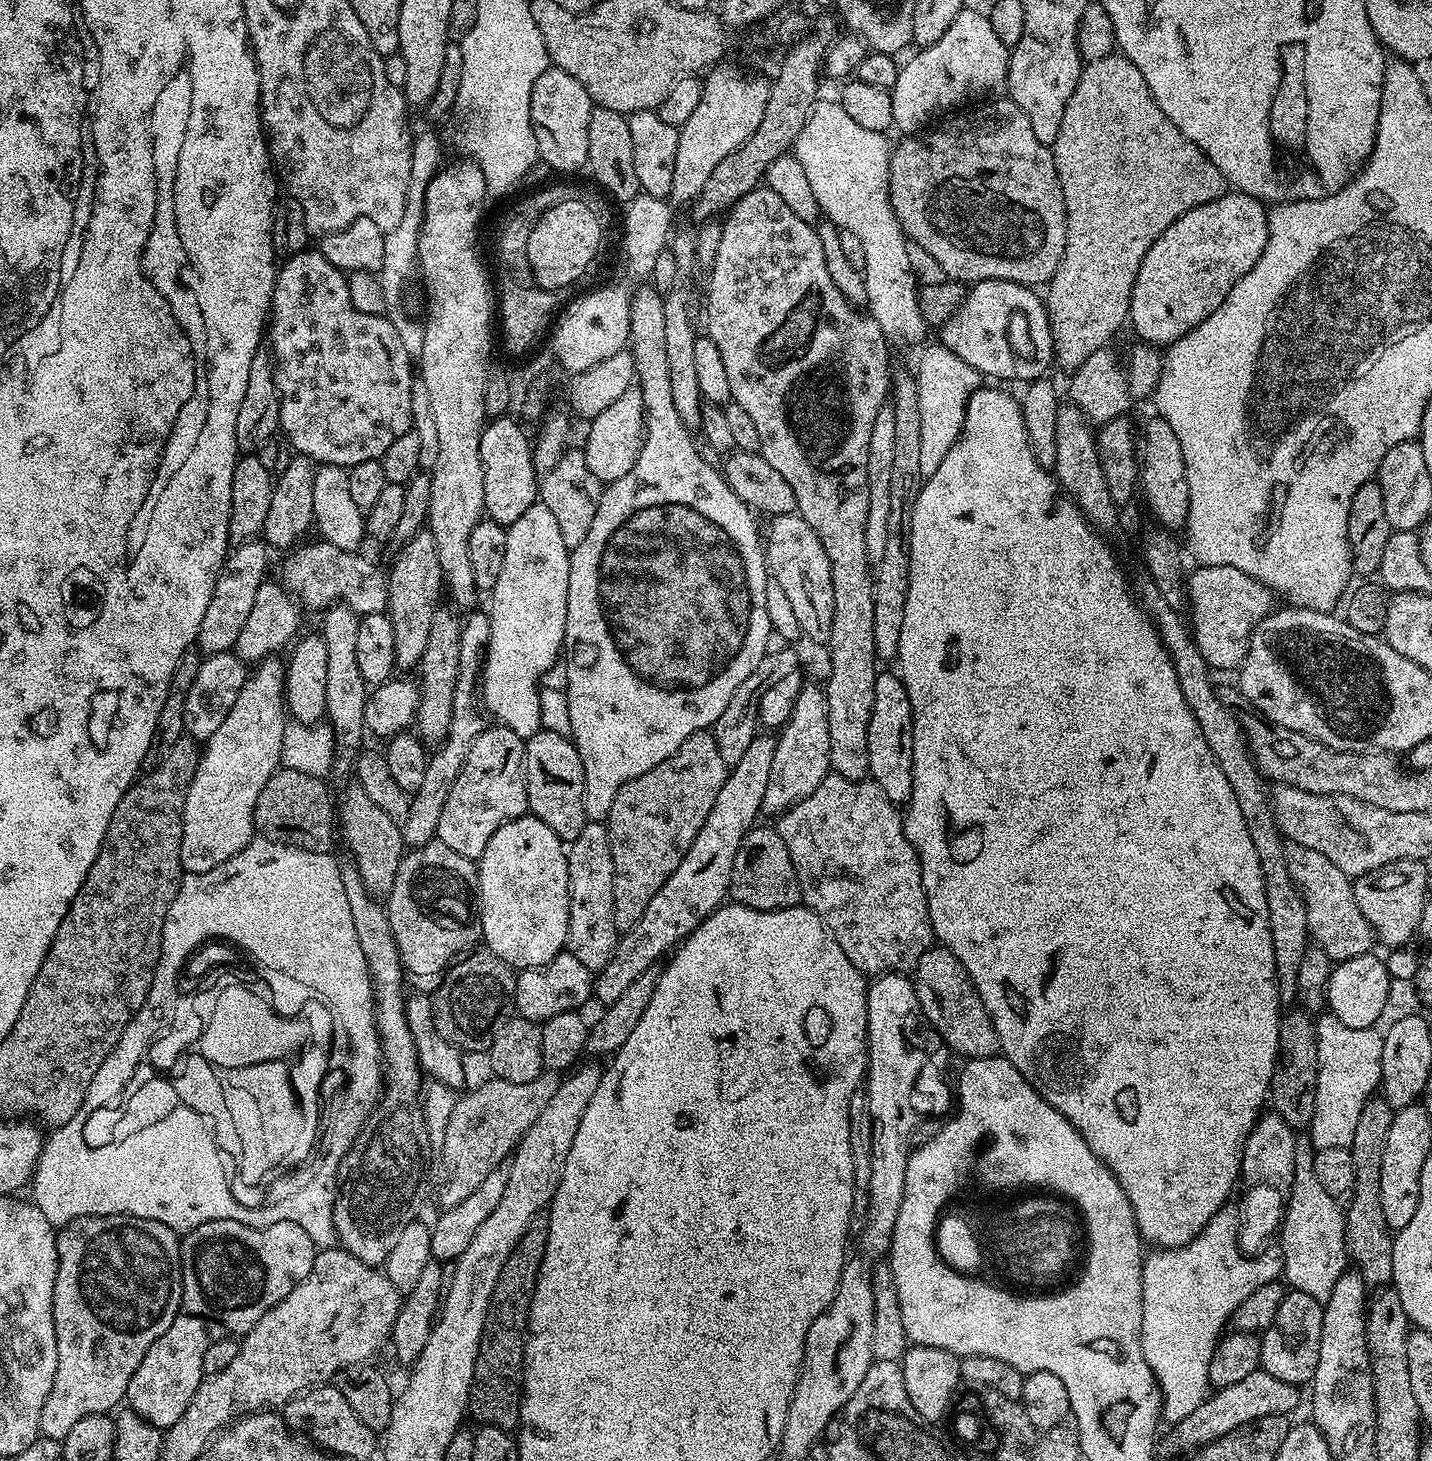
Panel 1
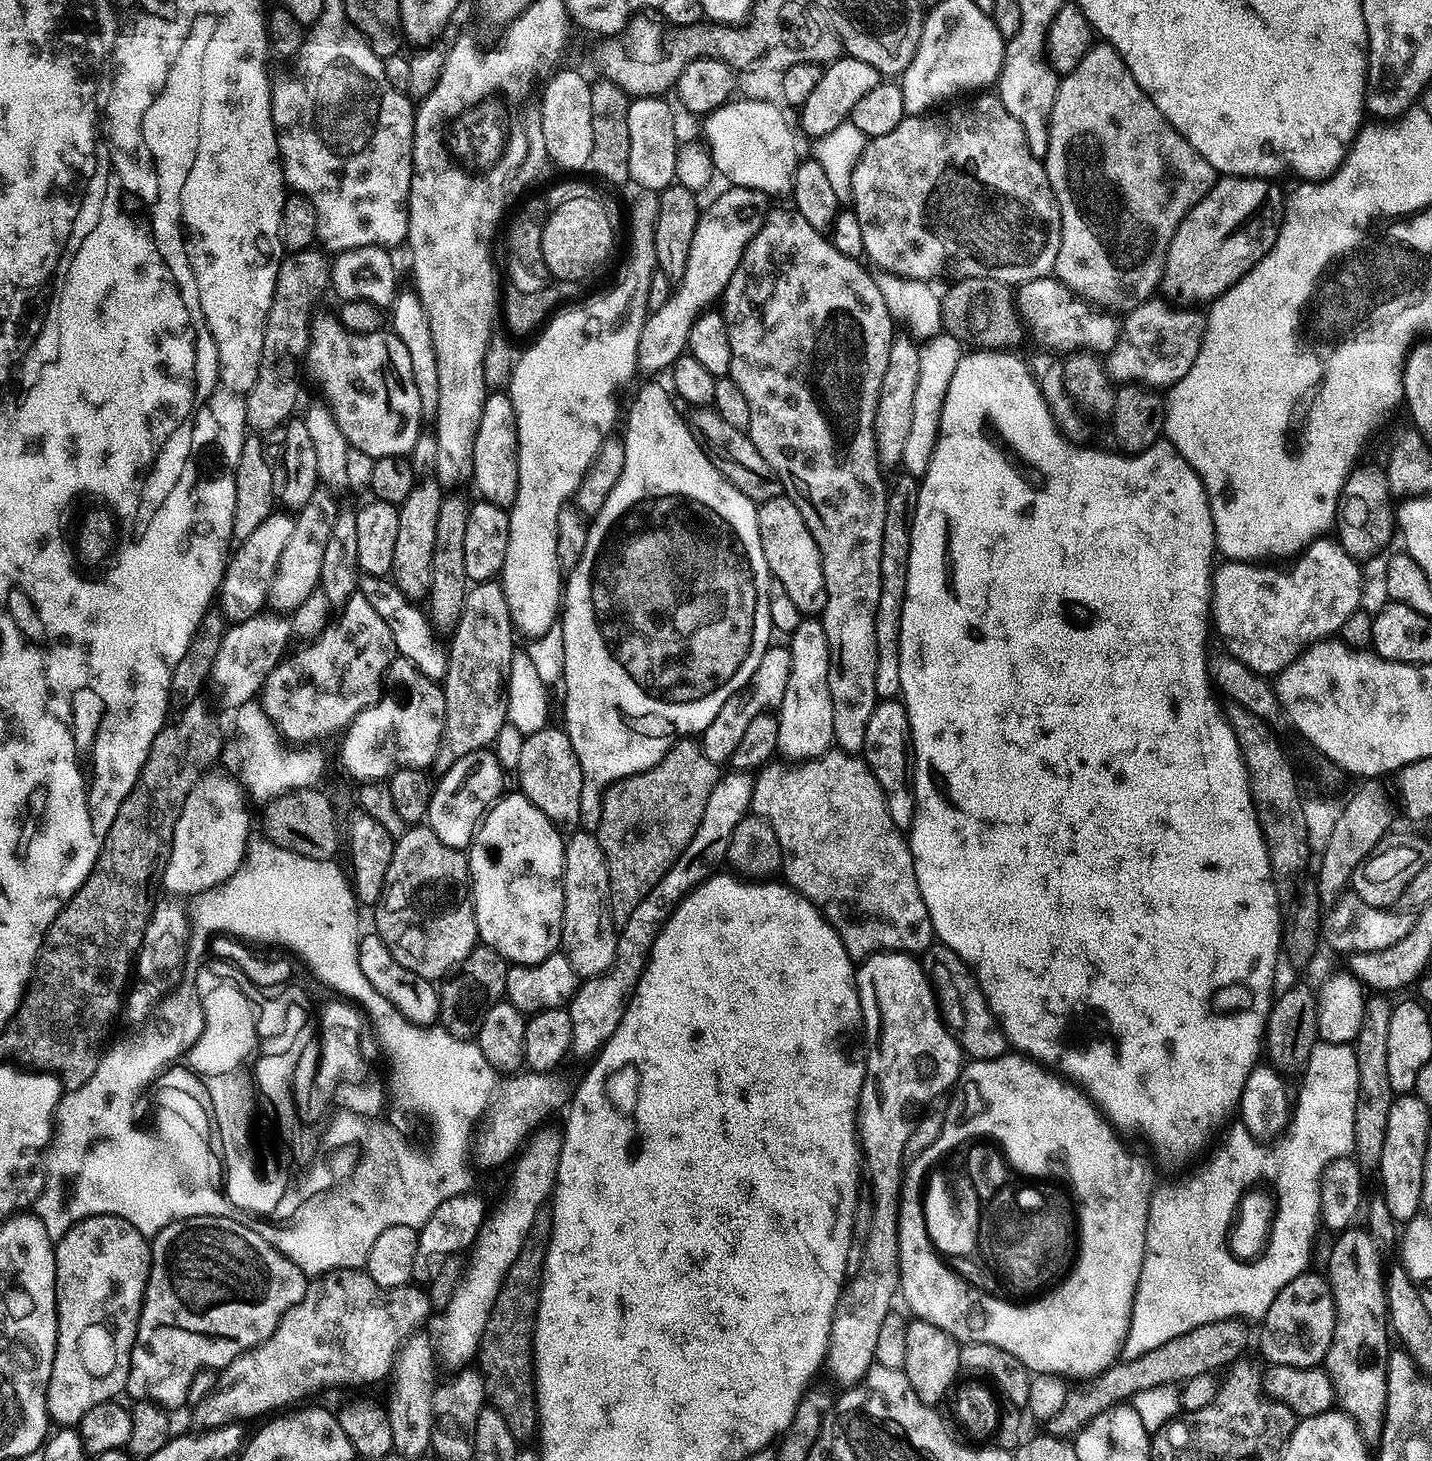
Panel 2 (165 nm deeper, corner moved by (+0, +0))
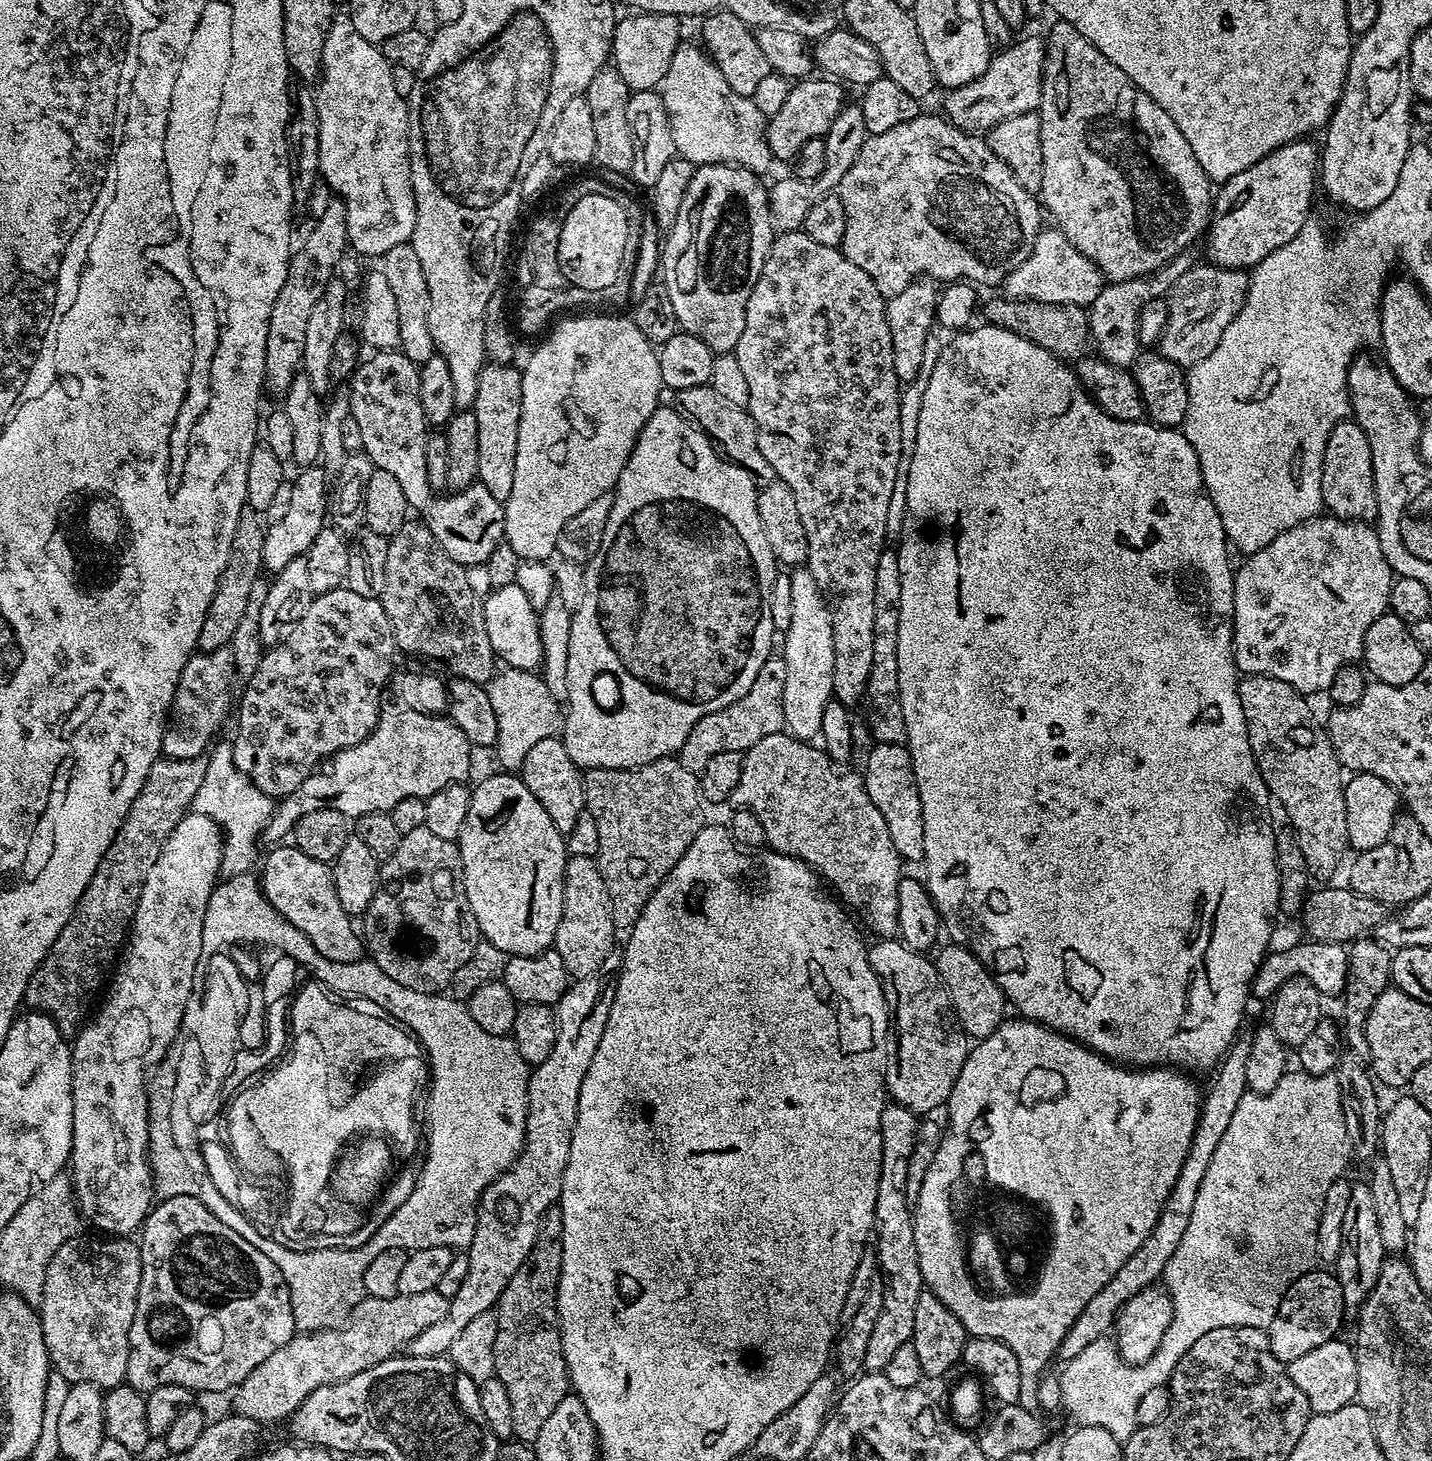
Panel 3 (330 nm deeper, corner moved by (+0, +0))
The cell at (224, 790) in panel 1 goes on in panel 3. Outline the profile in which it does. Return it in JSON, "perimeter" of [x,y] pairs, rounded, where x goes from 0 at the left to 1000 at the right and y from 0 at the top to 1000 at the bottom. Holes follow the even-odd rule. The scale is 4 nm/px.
{"perimeter":[[[132,555],[122,565],[119,574],[113,579],[113,585],[110,585],[110,590],[105,593],[102,598],[102,604],[99,606],[99,612],[96,615],[96,623],[93,628],[91,637],[88,641],[88,645],[85,649],[81,663],[81,671],[75,676],[75,682],[70,691],[66,691],[66,695],[57,703],[52,710],[50,718],[50,789],[49,791],[49,807],[50,815],[53,819],[54,829],[59,836],[65,838],[65,841],[77,846],[91,847],[100,838],[101,834],[108,826],[108,808],[106,806],[106,797],[103,796],[103,749],[102,747],[102,734],[108,732],[117,723],[120,713],[126,707],[126,700],[128,696],[128,689],[135,675],[135,667],[138,661],[138,656],[142,652],[142,629],[144,628],[145,618],[147,617],[147,612],[152,606],[154,600],[154,591],[155,590],[155,579],[156,578],[156,570],[144,557],[138,557]]]}

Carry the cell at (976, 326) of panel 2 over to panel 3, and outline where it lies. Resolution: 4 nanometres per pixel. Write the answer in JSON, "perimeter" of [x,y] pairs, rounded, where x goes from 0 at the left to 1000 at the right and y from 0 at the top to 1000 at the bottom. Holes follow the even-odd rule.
{"perimeter":[[[698,204],[688,209],[689,221],[696,222],[698,225],[711,229],[711,231],[716,231],[728,240],[733,240],[739,246],[751,248],[756,246],[760,240],[760,214],[753,208],[734,208],[733,207],[722,207],[721,205],[708,205]]]}

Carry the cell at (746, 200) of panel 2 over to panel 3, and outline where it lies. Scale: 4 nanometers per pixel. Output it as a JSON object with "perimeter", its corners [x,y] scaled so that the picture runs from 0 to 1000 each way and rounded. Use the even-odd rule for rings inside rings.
{"perimeter":[[[592,70],[587,75],[585,81],[580,86],[578,91],[574,94],[577,100],[577,114],[574,119],[568,123],[561,123],[554,119],[547,120],[542,127],[538,127],[536,133],[536,139],[539,141],[539,149],[541,155],[545,159],[557,159],[559,158],[563,152],[563,146],[571,138],[571,136],[580,134],[584,131],[591,122],[591,116],[596,114],[596,108],[599,108],[599,103],[602,103],[603,94],[606,92],[605,84],[602,84],[602,75],[600,70]]]}

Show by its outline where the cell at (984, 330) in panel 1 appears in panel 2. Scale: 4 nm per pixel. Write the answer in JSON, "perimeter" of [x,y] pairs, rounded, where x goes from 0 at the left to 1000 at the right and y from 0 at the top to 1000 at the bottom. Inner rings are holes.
{"perimeter":[[[736,189],[722,191],[712,195],[709,200],[710,210],[715,214],[719,222],[730,229],[731,233],[742,241],[758,239],[767,242],[776,241],[784,225],[783,220],[777,215],[755,205]]]}

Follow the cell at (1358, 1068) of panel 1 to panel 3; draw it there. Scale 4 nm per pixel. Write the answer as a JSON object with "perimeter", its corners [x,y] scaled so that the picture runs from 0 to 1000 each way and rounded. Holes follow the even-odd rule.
{"perimeter":[[[900,732],[897,734],[897,737],[883,750],[878,747],[871,747],[862,764],[859,767],[859,771],[856,773],[856,776],[851,781],[848,785],[848,791],[845,794],[845,798],[842,800],[841,806],[837,813],[836,820],[834,822],[834,828],[832,829],[831,836],[829,837],[828,843],[825,846],[825,850],[823,852],[823,856],[820,856],[817,862],[814,864],[814,868],[811,874],[812,881],[818,890],[818,904],[809,921],[809,924],[799,934],[786,934],[782,930],[781,925],[779,919],[773,916],[768,916],[763,919],[756,927],[753,927],[749,931],[745,932],[742,934],[743,937],[739,939],[740,948],[742,949],[742,966],[749,969],[749,975],[751,976],[760,977],[765,976],[774,979],[781,986],[786,986],[791,984],[795,975],[793,973],[793,966],[795,960],[797,960],[797,956],[802,951],[812,950],[818,945],[818,939],[823,935],[825,927],[839,916],[839,913],[845,913],[845,910],[851,910],[853,908],[873,908],[874,909],[881,909],[885,910],[887,905],[890,905],[890,899],[892,899],[892,894],[898,886],[899,881],[902,880],[910,871],[914,870],[919,862],[919,845],[920,845],[920,834],[923,831],[923,823],[926,820],[926,815],[932,808],[936,807],[939,804],[939,799],[943,796],[944,791],[943,782],[941,779],[940,771],[938,769],[937,754],[935,754],[935,743],[932,736],[916,736],[914,734],[910,732]]]}

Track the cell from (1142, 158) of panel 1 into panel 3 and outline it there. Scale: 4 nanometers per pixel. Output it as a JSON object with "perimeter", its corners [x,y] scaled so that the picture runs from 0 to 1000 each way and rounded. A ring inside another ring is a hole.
{"perimeter":[[[742,13],[737,14],[737,17],[730,24],[730,32],[729,34],[729,55],[727,59],[727,71],[725,75],[726,78],[726,86],[728,86],[728,127],[725,134],[728,142],[735,148],[737,155],[744,160],[746,165],[754,172],[756,175],[761,177],[768,183],[768,187],[771,188],[772,192],[779,193],[781,192],[788,192],[789,190],[797,190],[804,186],[807,186],[811,182],[814,182],[824,172],[829,172],[833,168],[835,164],[841,161],[844,152],[846,146],[848,139],[848,126],[844,123],[842,116],[837,114],[837,108],[834,108],[834,103],[831,103],[831,97],[820,86],[820,81],[803,67],[794,57],[789,56],[767,31],[764,31],[747,15]]]}

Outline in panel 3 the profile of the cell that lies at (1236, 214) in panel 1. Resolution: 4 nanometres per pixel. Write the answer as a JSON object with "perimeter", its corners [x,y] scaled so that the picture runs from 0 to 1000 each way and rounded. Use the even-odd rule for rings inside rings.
{"perimeter":[[[911,94],[898,100],[892,100],[892,103],[876,111],[876,114],[867,116],[867,119],[862,119],[851,127],[842,157],[843,177],[846,180],[850,181],[851,183],[874,185],[881,179],[881,177],[898,168],[898,166],[901,166],[901,163],[904,163],[906,157],[909,157],[909,155],[915,149],[916,145],[913,144],[916,142],[916,133],[920,131],[920,101],[916,97]]]}

